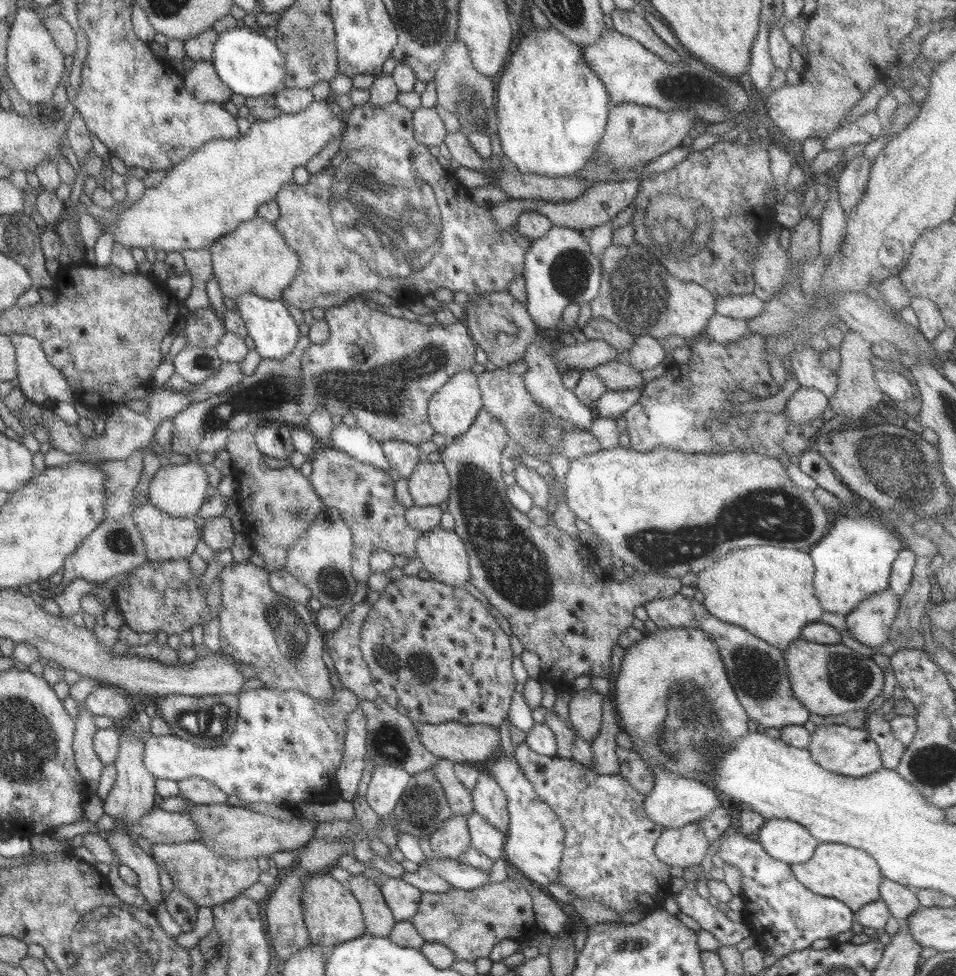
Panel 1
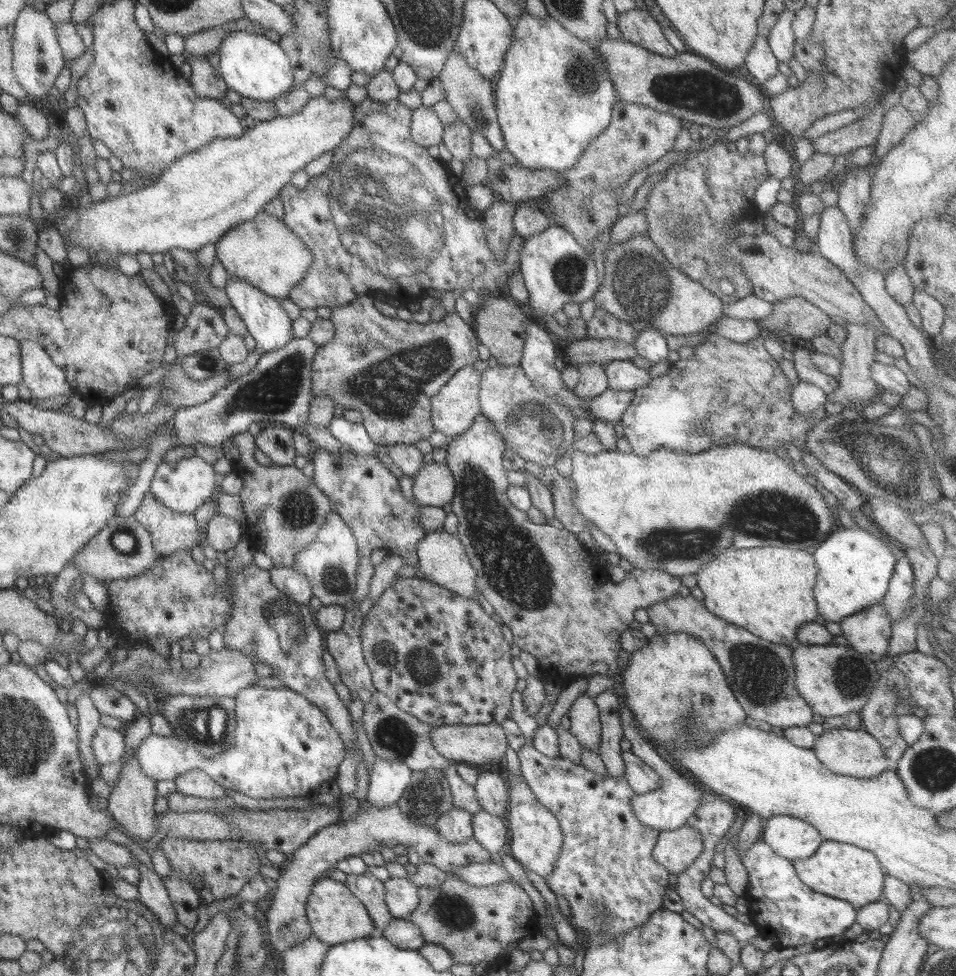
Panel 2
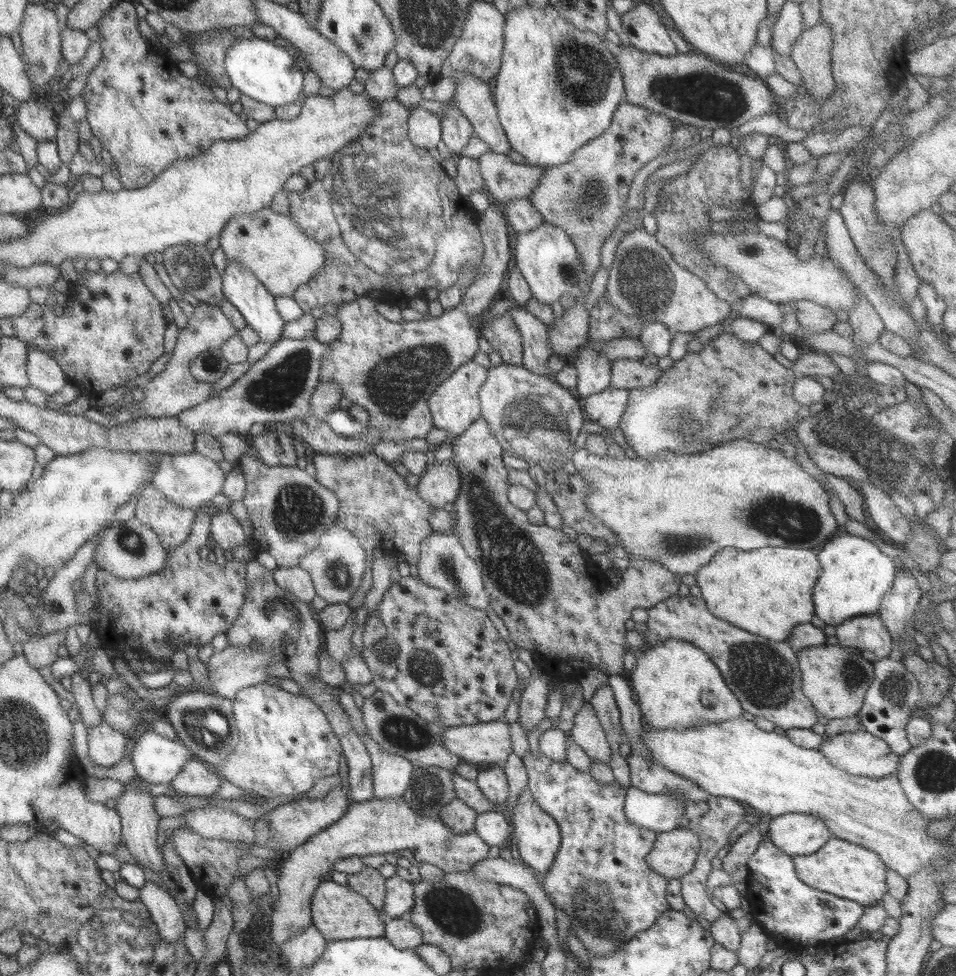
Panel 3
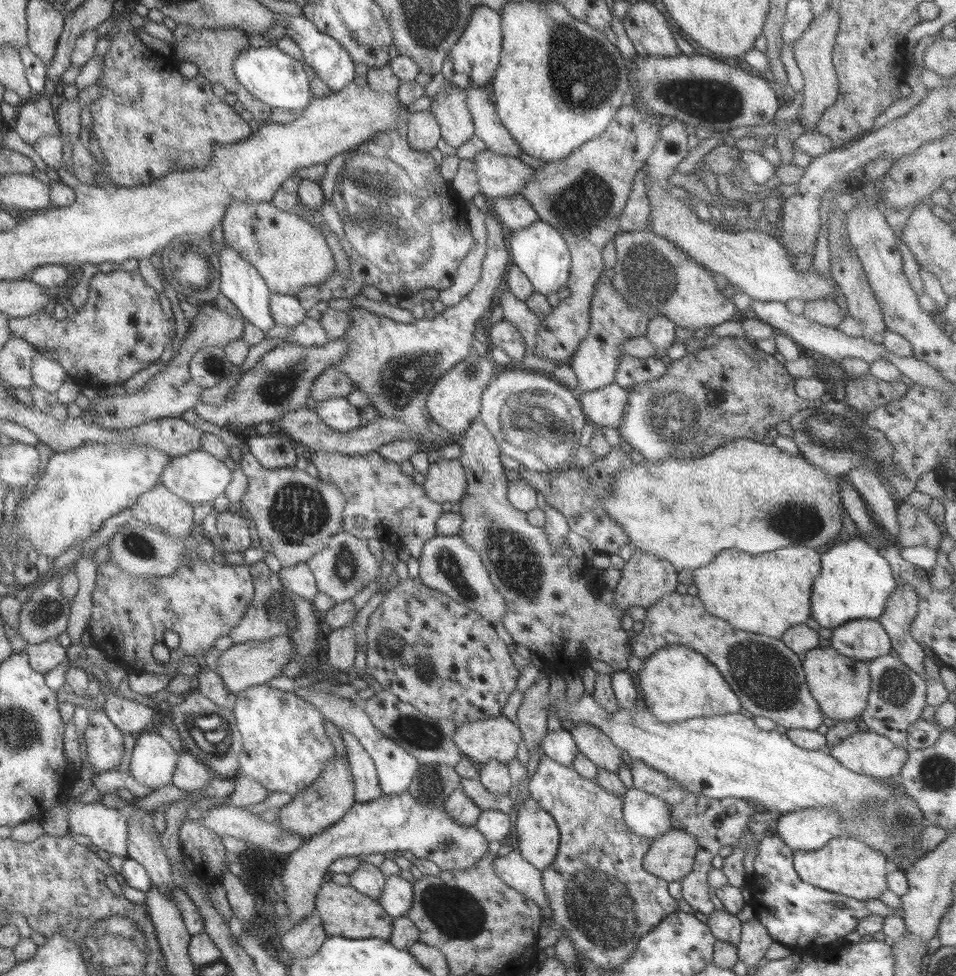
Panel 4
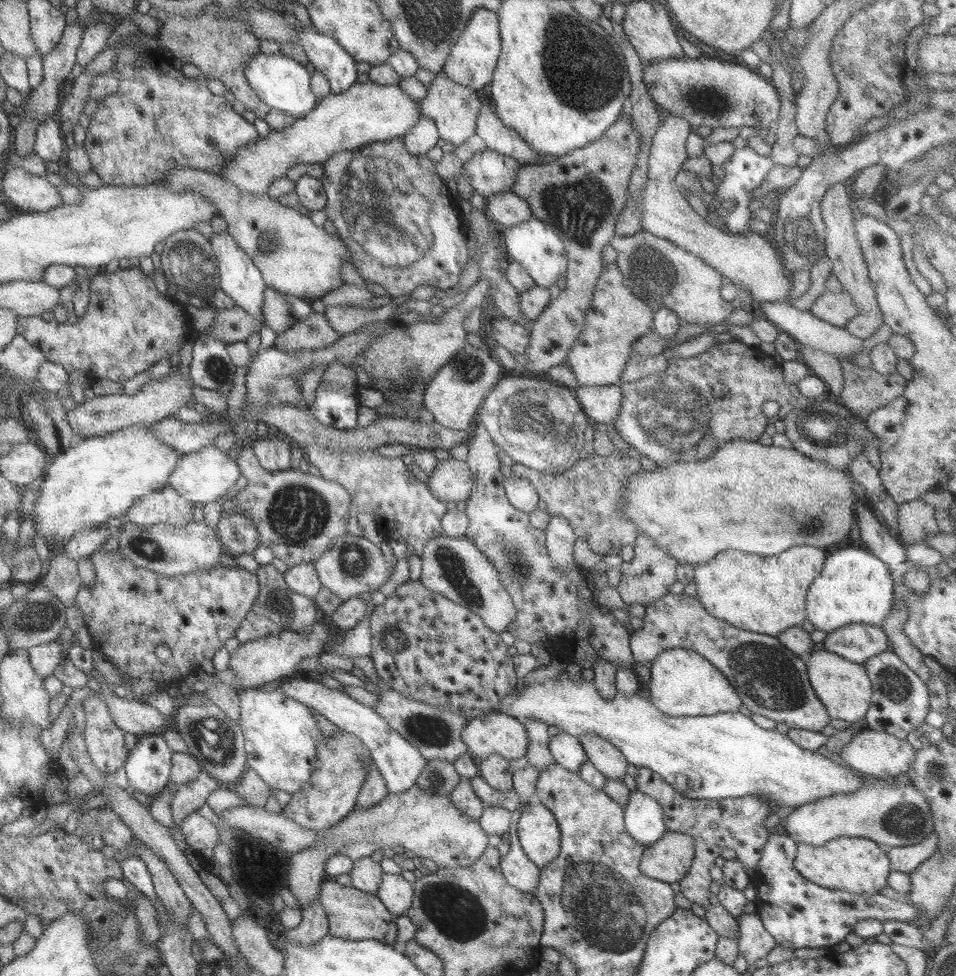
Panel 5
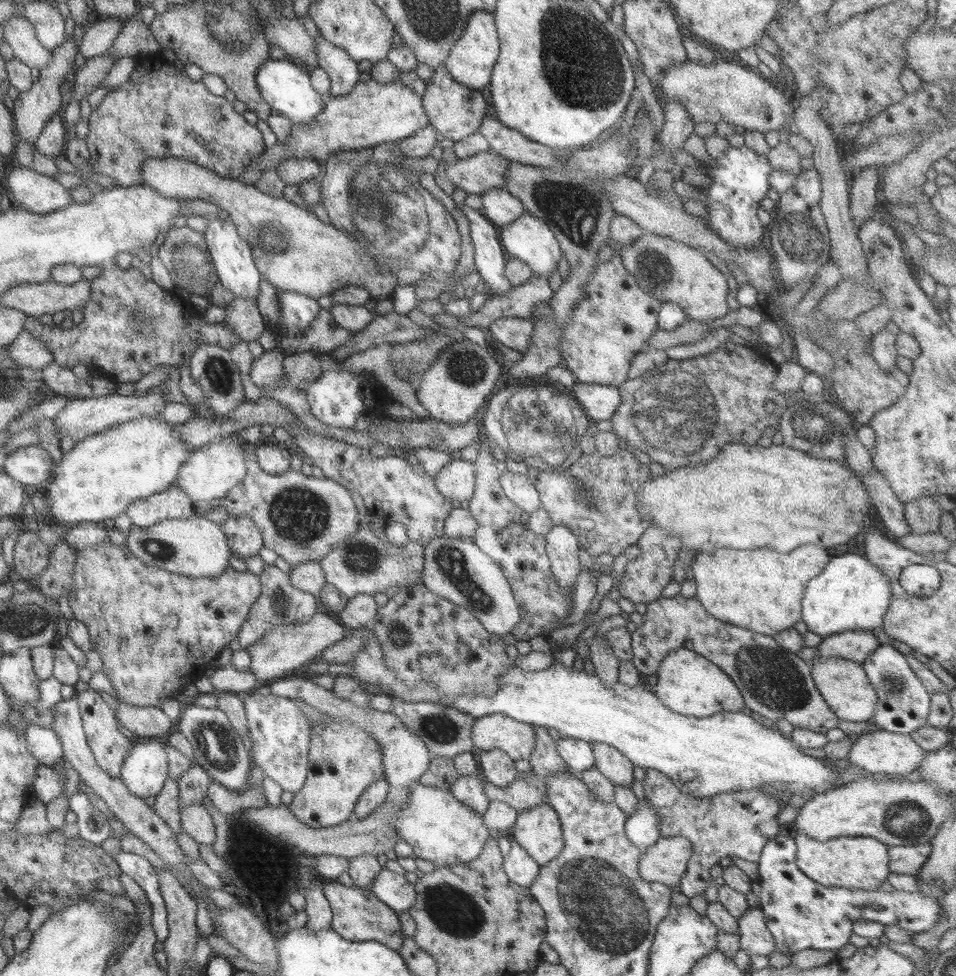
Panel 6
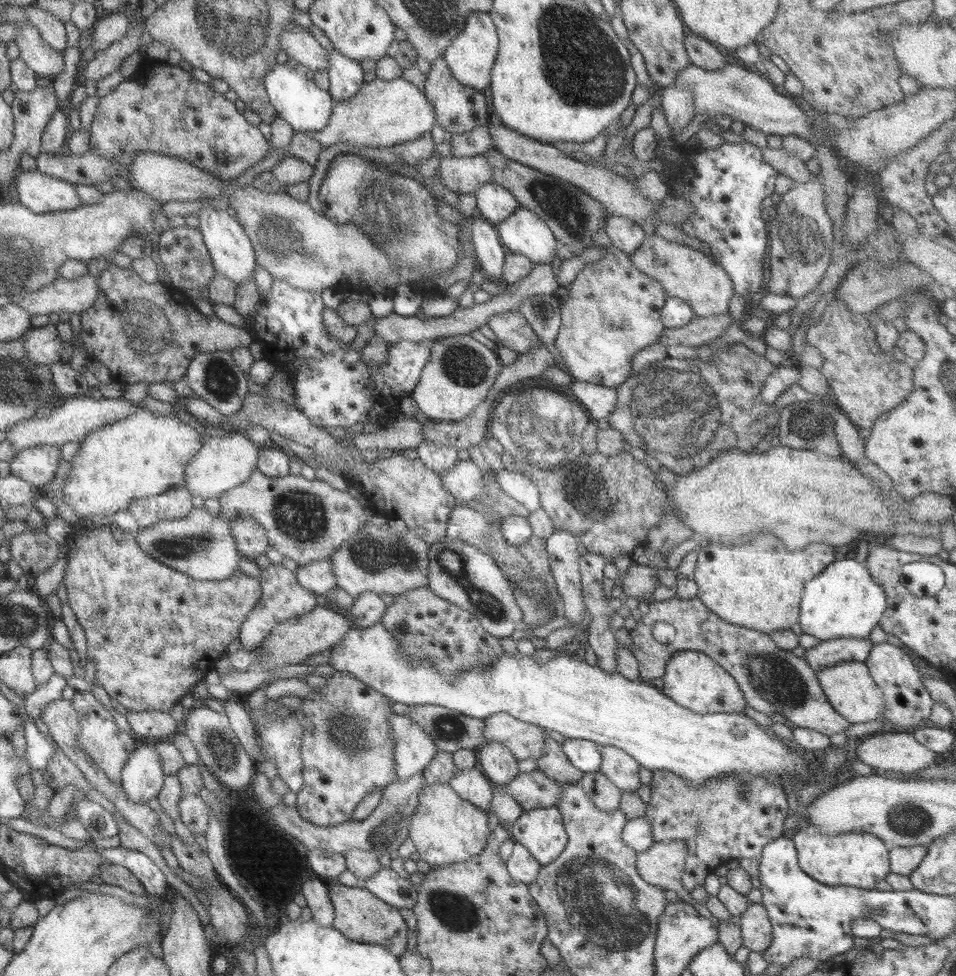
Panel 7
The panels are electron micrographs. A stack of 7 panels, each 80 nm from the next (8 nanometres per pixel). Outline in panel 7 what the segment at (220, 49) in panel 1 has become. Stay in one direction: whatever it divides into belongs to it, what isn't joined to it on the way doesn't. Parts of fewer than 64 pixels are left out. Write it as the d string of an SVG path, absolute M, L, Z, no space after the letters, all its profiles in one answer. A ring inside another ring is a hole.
M292 63L275 64L274 70L268 72L265 84L271 104L275 106L282 118L294 132L320 132L331 122L335 110L335 100L326 90L320 90L311 75L304 76L300 68Z

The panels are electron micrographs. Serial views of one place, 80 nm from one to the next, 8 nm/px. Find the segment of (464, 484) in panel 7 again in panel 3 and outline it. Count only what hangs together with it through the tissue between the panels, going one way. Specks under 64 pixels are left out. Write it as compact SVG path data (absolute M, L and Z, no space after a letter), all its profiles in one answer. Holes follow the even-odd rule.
M435 462L424 469L416 488L422 500L435 508L442 508L448 502L456 500L460 483L460 472L454 463Z

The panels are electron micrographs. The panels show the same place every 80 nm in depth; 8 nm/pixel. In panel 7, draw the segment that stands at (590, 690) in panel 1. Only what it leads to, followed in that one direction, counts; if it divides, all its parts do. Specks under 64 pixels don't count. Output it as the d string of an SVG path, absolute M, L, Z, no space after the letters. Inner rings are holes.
M599 745L602 762L599 771L605 774L621 791L635 793L640 788L640 765L619 748Z

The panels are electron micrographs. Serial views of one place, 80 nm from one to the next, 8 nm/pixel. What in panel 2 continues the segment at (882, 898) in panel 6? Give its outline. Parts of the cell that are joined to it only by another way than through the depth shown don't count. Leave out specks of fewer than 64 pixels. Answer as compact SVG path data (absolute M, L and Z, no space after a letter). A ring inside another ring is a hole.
M764 841L740 852L740 862L748 871L744 896L749 902L749 917L759 936L772 940L776 949L814 944L821 938L844 934L856 922L857 909L849 902L814 892L797 875L795 866L774 853Z

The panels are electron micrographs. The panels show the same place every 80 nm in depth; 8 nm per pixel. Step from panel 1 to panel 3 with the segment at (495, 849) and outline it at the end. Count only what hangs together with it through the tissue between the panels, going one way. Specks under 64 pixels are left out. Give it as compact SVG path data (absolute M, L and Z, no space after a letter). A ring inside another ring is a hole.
M483 812L477 814L474 831L489 847L503 848L509 843L512 825L505 812Z

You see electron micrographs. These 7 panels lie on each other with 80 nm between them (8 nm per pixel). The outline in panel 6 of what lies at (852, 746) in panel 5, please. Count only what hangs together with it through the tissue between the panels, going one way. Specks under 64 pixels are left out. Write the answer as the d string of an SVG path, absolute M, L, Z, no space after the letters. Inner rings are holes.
M872 728L854 737L853 745L848 752L851 764L860 766L864 772L870 774L894 774L896 777L908 775L920 766L920 761L925 757L926 750L909 735L894 734L878 728Z

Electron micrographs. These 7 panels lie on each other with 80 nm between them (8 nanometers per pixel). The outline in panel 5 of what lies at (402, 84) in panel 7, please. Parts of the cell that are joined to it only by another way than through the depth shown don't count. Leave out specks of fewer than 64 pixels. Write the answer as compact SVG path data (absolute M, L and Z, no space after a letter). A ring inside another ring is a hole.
M370 80L356 82L346 92L331 93L319 100L319 106L310 115L296 120L292 126L272 130L268 138L260 138L258 143L239 150L218 176L230 181L241 192L262 196L267 194L272 183L285 178L298 164L323 165L338 152L406 136L422 116L418 105L419 102L412 101L398 84L380 85Z

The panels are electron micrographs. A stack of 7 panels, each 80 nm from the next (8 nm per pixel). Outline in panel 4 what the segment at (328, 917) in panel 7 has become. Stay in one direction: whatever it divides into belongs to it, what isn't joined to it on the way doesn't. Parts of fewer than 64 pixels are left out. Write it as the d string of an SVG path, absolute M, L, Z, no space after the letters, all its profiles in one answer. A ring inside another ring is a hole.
M317 911L303 918L294 928L281 936L281 944L289 956L312 956L327 939L322 919Z

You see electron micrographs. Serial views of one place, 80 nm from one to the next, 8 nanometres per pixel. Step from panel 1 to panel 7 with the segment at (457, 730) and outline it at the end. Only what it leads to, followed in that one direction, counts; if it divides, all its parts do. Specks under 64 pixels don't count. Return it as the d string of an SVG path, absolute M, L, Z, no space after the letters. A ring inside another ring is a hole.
M507 713L488 716L484 723L485 744L504 744L519 761L537 759L543 753L545 736L548 735L544 728L521 722Z

